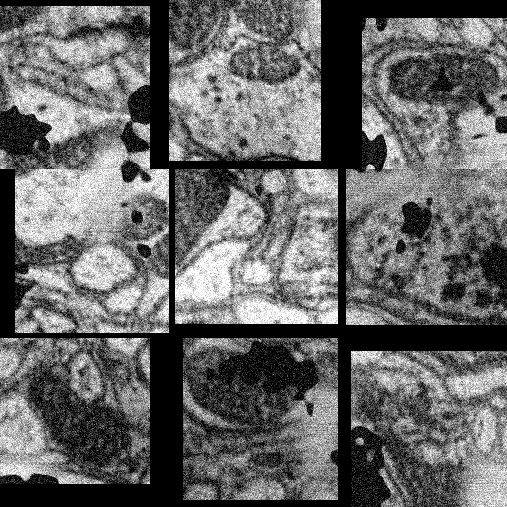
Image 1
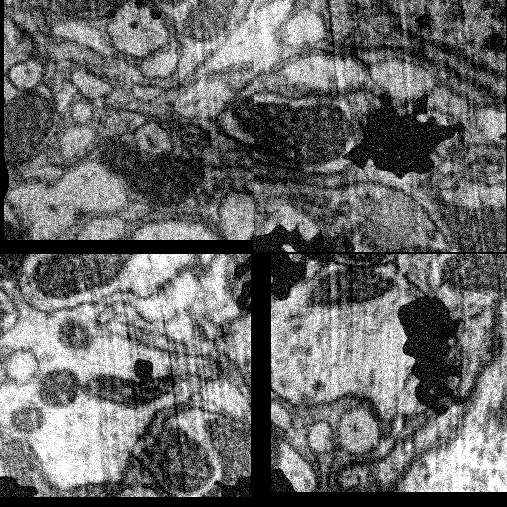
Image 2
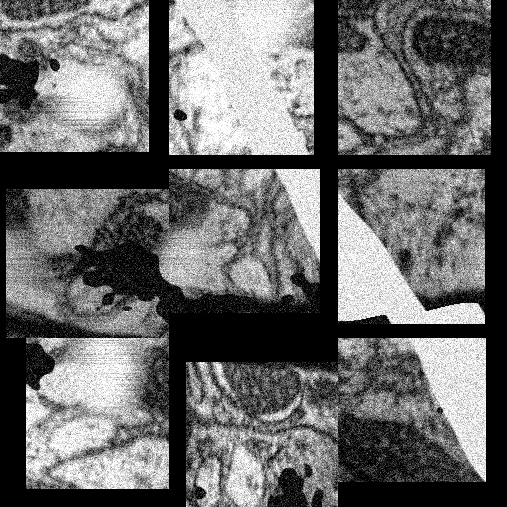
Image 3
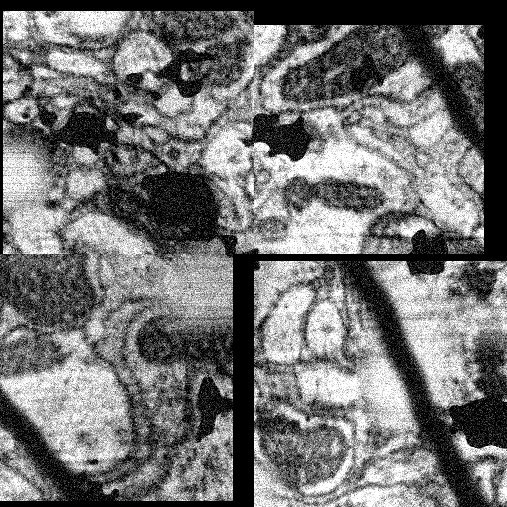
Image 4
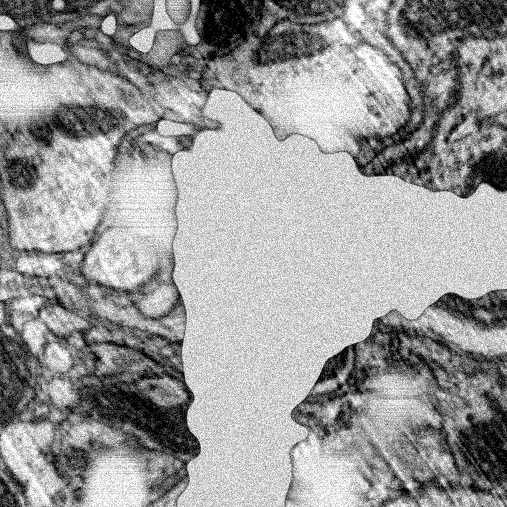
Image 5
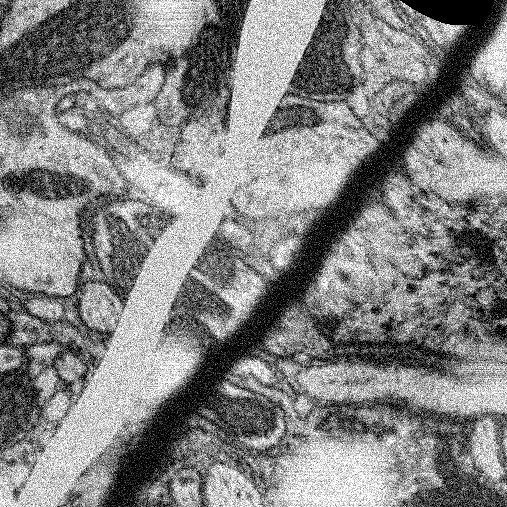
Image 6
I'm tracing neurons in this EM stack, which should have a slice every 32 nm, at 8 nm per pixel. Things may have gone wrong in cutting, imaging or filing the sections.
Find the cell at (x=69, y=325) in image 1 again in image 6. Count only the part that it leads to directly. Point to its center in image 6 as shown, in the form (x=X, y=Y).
(x=70, y=367)

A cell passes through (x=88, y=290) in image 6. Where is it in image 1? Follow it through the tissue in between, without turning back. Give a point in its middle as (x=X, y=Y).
(x=101, y=267)

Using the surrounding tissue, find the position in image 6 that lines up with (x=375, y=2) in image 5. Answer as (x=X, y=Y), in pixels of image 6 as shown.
(x=381, y=101)

